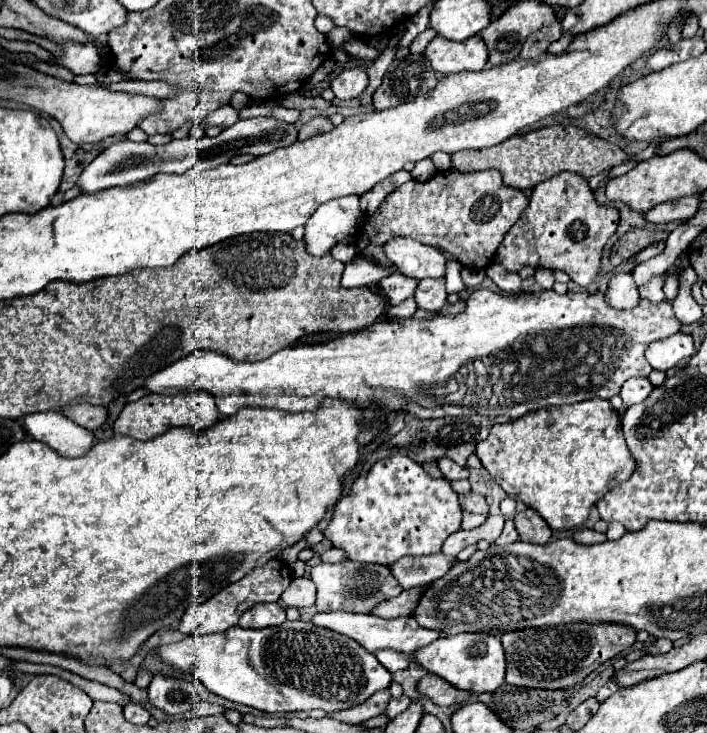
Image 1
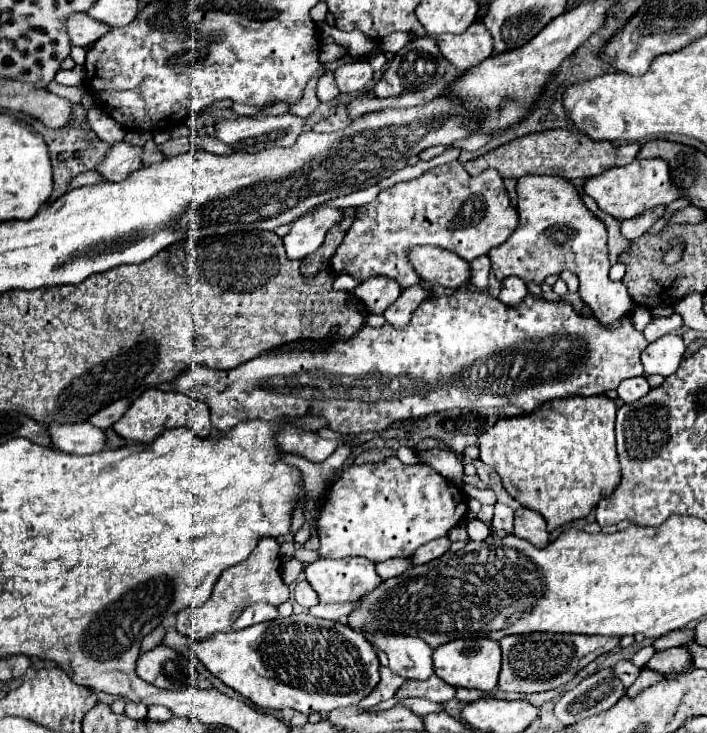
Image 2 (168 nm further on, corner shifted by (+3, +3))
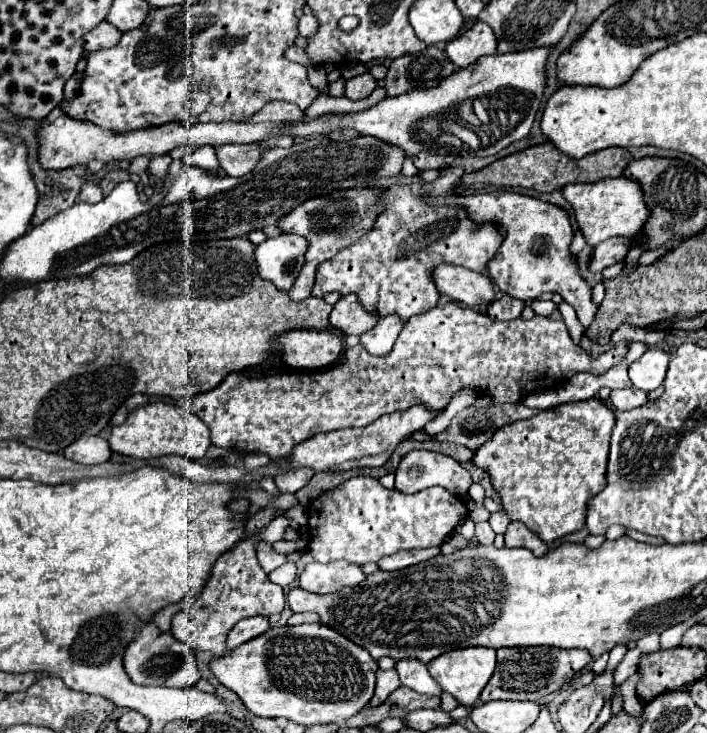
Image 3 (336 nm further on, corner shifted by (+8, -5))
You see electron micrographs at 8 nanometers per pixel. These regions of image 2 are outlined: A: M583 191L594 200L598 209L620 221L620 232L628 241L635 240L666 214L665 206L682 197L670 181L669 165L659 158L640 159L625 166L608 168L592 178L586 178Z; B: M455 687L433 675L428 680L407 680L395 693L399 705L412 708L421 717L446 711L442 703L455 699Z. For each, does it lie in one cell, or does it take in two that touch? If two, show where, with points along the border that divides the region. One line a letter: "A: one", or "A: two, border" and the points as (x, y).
A: two, border (664, 207), (659, 205), (646, 212), (641, 212), (635, 217), (620, 221)
B: two, border (399, 701), (404, 698), (417, 697), (441, 703)

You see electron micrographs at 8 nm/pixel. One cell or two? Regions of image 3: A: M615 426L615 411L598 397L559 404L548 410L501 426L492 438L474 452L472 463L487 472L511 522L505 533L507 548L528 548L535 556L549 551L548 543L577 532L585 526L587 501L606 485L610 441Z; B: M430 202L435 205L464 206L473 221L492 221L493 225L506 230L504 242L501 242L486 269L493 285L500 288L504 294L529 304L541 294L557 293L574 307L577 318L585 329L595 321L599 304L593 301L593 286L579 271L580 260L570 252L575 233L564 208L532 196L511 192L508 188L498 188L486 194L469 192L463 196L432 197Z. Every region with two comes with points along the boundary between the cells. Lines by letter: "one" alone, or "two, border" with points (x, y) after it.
A: two, border (511, 521), (521, 521), (547, 543)
B: one

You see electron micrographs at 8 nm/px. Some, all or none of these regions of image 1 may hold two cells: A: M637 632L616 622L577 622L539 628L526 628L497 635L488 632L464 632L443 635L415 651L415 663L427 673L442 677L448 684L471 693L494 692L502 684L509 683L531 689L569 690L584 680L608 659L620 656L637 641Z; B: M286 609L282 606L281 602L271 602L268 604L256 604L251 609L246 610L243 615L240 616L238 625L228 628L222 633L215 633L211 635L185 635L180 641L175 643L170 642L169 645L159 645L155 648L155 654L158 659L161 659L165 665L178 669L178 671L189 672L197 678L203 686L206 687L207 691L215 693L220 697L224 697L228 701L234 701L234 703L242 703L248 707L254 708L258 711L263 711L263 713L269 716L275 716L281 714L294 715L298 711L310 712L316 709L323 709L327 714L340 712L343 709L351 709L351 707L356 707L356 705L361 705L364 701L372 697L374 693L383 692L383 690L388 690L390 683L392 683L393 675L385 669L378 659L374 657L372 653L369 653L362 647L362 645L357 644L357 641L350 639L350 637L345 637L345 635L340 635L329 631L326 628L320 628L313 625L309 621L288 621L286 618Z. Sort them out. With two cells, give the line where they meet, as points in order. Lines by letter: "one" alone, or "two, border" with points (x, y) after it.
A: two, border (500, 635), (506, 661), (504, 671), (505, 682)
B: two, border (286, 620), (277, 625), (264, 628), (253, 629), (237, 625)

